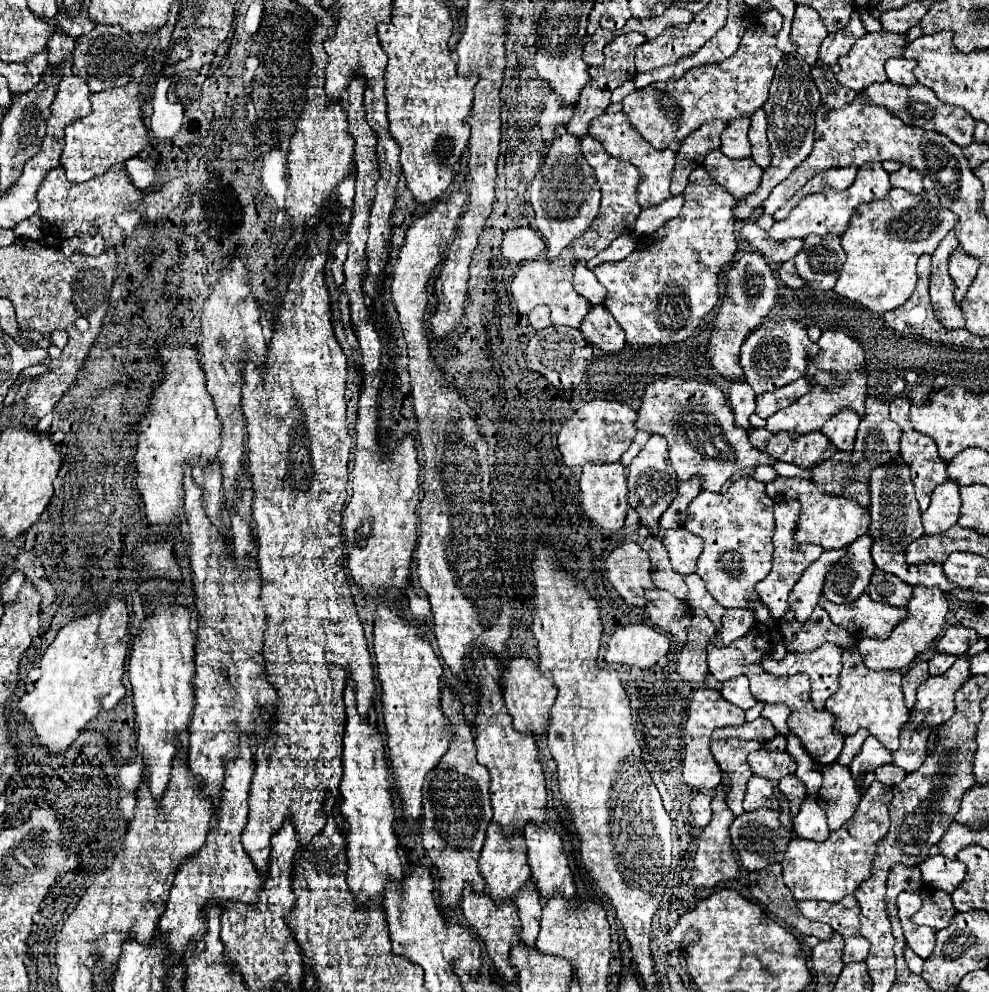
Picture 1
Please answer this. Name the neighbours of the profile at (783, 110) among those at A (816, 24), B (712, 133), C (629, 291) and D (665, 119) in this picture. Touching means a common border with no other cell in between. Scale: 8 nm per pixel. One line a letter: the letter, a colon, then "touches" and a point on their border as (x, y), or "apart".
A: touches (800, 56)
B: apart
C: touches (732, 213)
D: touches (772, 79)

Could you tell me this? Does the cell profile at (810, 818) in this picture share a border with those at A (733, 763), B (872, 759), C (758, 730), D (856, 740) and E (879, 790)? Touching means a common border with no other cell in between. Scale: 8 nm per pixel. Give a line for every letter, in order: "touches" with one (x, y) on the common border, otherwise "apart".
A: apart
B: apart
C: apart
D: apart
E: touches (813, 840)

